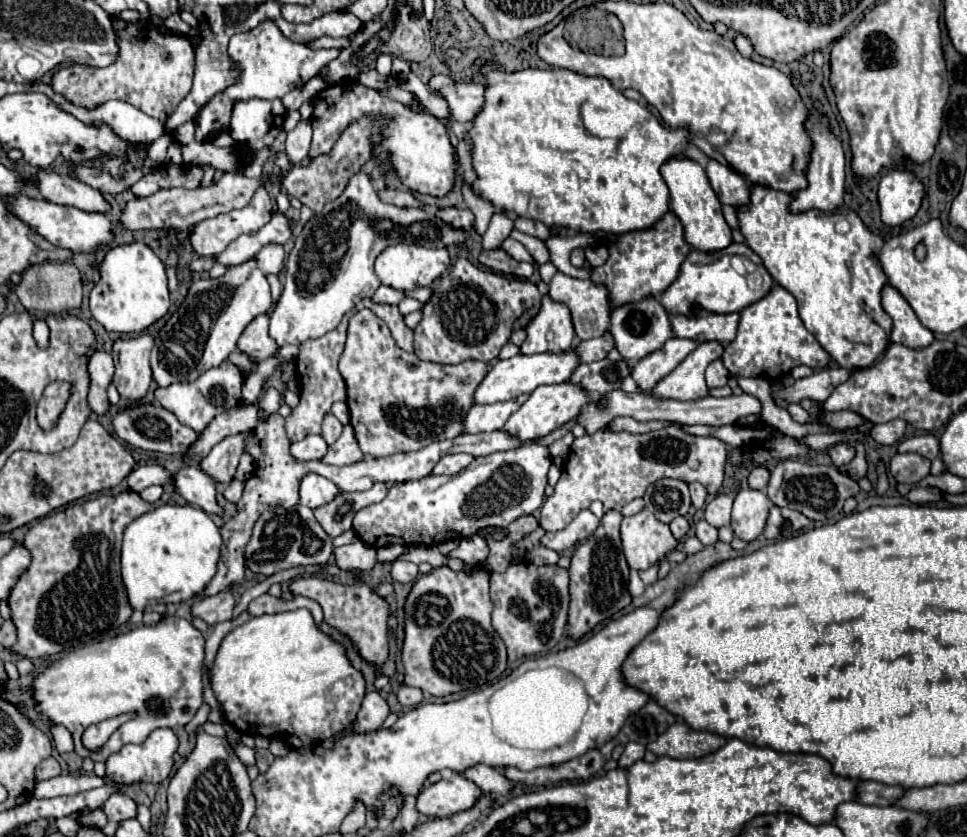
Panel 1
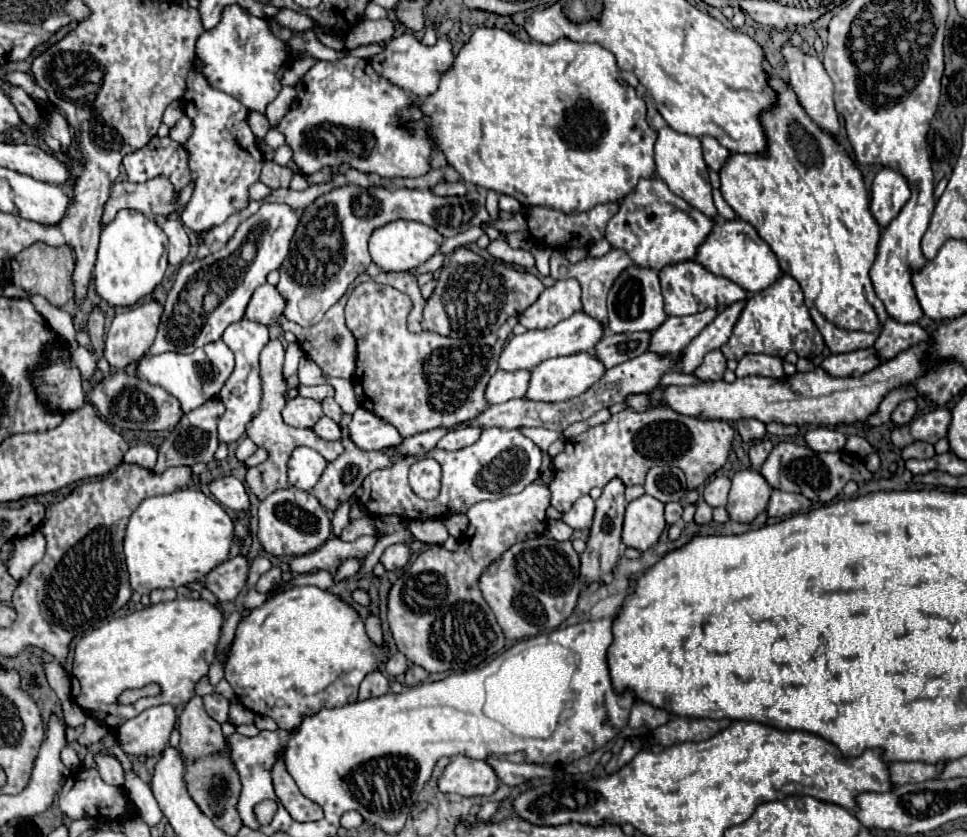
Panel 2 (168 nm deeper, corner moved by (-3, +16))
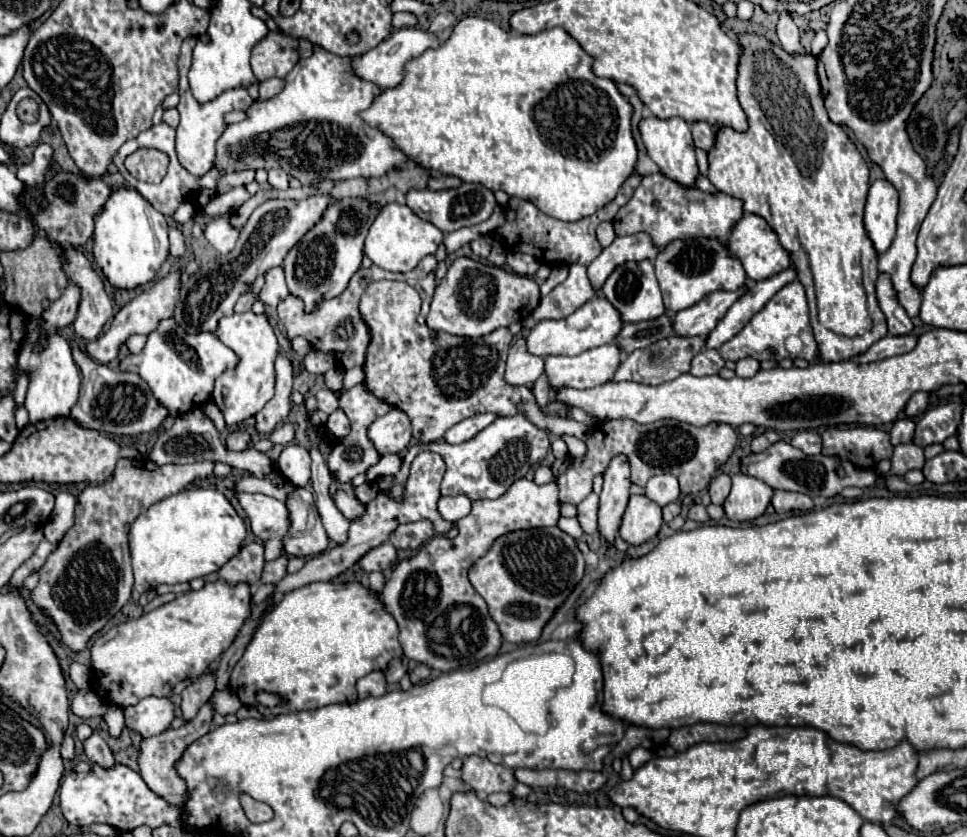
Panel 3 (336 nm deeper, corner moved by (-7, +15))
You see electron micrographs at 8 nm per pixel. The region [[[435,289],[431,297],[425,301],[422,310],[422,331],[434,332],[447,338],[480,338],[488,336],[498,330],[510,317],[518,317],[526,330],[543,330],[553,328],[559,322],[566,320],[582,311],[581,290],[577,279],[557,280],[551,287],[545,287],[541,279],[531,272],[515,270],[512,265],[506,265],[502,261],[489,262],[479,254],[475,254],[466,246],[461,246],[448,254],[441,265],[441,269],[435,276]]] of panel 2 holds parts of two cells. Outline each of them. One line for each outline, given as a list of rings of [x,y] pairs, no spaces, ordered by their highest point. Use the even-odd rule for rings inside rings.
[[[466,246],[448,254],[435,276],[435,289],[422,310],[422,331],[447,338],[480,338],[498,330],[510,317],[518,317],[545,290],[531,272],[515,270],[502,261],[489,262]]]
[[[562,279],[545,287],[535,303],[518,315],[518,322],[526,330],[543,330],[553,328],[579,311],[582,311],[582,303],[577,279]]]

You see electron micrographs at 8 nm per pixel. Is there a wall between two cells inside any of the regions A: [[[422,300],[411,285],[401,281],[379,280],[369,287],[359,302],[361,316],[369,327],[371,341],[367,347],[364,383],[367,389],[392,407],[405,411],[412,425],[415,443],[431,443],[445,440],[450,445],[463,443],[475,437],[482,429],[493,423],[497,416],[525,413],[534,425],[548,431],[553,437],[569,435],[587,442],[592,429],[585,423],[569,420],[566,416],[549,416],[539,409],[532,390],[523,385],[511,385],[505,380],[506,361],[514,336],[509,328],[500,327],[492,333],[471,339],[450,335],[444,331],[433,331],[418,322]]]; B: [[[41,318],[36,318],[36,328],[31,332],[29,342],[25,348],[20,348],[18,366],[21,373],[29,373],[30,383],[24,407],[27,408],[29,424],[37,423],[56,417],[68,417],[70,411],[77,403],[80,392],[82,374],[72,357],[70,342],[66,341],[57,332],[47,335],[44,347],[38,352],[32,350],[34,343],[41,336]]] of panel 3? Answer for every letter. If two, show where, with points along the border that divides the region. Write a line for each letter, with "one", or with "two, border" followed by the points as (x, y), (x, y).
A: two, border (497, 415), (494, 412), (485, 412), (463, 418), (456, 422), (443, 438)
B: one

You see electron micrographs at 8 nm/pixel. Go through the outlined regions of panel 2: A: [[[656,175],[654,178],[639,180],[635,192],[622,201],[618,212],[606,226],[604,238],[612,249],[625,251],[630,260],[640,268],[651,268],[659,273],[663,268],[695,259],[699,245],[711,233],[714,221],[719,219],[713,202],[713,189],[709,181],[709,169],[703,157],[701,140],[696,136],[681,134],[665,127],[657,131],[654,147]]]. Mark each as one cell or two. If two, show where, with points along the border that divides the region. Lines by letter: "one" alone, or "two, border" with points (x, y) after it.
A: two, border (656, 174), (674, 193), (682, 197), (692, 207), (714, 220)

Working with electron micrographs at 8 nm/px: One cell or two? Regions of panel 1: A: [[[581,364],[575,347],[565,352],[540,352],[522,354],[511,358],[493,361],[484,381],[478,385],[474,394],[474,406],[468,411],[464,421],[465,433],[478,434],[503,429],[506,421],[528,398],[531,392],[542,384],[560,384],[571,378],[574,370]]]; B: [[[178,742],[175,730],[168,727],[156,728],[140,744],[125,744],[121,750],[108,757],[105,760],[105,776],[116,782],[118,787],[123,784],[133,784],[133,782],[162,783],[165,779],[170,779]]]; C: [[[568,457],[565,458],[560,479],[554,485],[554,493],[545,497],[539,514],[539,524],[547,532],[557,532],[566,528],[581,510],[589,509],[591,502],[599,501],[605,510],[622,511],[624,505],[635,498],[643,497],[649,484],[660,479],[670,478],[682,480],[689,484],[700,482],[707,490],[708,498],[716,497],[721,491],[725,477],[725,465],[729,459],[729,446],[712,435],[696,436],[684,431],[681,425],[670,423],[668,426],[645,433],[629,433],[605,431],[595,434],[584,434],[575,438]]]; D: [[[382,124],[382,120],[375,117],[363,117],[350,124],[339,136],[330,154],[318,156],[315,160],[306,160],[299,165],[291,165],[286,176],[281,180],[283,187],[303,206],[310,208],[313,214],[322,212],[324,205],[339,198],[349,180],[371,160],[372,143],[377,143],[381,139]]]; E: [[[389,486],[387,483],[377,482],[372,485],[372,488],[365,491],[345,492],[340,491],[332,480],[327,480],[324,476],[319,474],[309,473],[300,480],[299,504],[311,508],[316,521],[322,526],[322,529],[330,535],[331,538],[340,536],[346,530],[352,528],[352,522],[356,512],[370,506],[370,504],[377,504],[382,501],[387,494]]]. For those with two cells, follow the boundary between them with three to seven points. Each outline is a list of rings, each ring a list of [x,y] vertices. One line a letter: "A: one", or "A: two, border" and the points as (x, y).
A: two, border (527, 395), (521, 393), (511, 399), (494, 403), (475, 403)
B: one
C: one
D: one
E: two, border (341, 491), (328, 503), (319, 505), (312, 510)

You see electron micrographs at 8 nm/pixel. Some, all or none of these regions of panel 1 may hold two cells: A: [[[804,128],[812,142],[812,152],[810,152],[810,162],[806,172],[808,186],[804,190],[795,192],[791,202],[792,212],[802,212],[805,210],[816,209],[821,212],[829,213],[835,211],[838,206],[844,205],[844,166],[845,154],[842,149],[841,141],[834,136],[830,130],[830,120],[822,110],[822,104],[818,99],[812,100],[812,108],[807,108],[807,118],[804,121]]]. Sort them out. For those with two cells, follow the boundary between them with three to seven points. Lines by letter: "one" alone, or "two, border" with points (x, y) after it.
A: one

